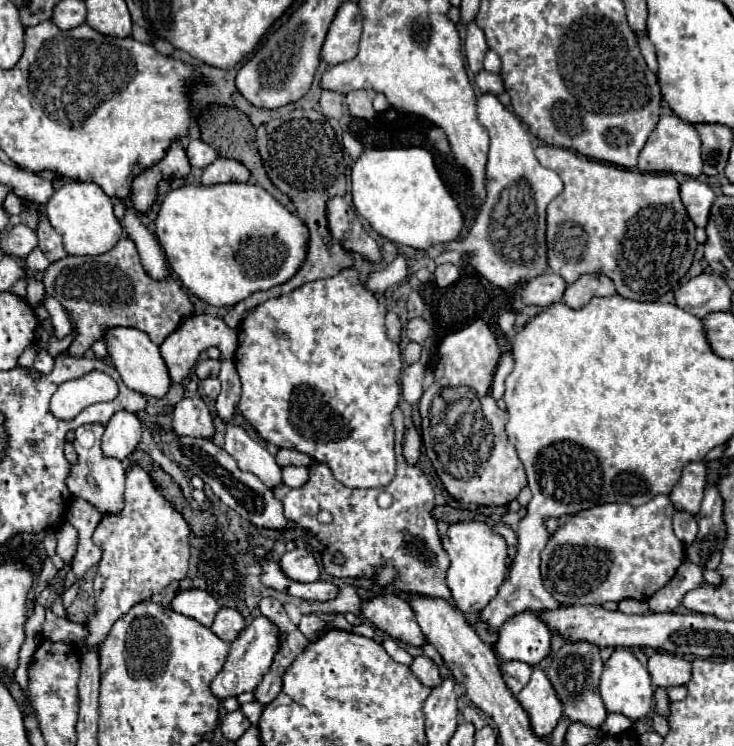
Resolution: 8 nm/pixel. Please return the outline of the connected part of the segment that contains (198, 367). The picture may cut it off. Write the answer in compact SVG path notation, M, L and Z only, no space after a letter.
M201 360L195 364L194 370L201 380L209 378L209 376L219 376L221 360Z

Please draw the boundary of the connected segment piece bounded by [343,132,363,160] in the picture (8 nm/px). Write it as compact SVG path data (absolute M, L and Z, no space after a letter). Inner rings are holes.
M343 132L343 146L345 146L345 150L349 152L349 156L355 160L359 154L361 154L361 144L349 134L349 132Z

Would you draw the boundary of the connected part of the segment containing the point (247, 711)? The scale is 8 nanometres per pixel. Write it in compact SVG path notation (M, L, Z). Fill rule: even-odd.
M251 702L251 704L241 706L241 710L243 710L243 714L251 720L251 724L257 726L257 720L259 720L259 716L261 716L261 712L263 712L263 706L261 706L259 702Z

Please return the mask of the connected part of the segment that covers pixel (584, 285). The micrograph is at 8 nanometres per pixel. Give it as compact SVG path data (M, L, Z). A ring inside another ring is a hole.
M583 274L577 282L567 286L563 294L563 302L569 308L581 308L595 296L613 296L615 286L603 274Z

